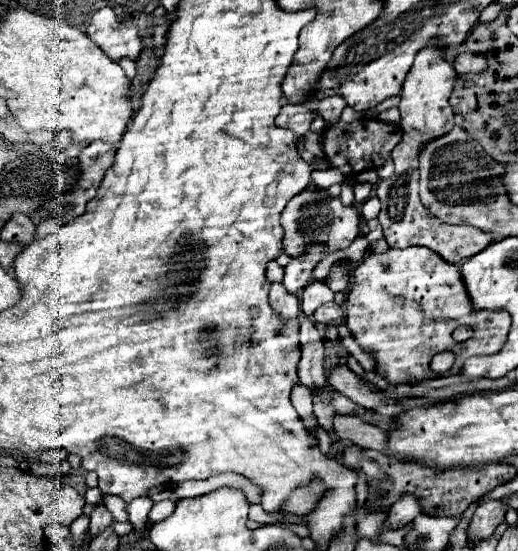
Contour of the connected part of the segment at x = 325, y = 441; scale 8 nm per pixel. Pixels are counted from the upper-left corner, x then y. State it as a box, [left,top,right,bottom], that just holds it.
[316,427,332,457]

